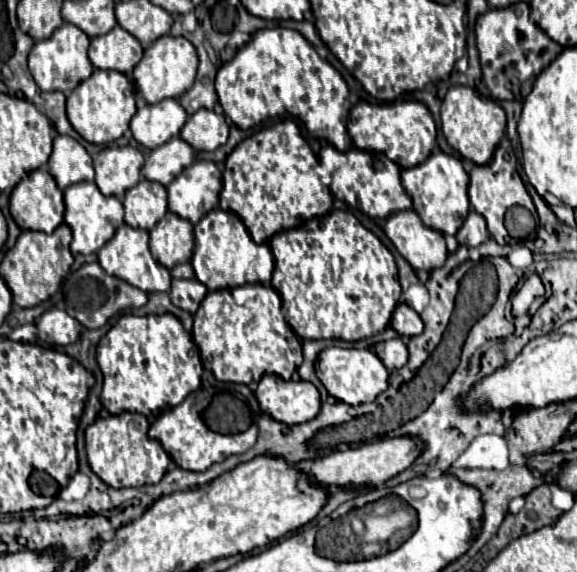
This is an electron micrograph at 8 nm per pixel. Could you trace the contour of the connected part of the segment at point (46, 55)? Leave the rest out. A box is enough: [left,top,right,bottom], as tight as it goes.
[29,24,94,92]

